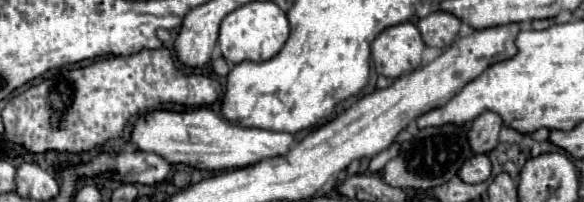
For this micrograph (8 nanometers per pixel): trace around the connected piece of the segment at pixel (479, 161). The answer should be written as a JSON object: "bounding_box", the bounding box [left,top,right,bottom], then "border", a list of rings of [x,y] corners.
{"bounding_box":[458,155,492,185],"border":[[[474,155],[470,157],[470,161],[466,161],[466,165],[462,165],[462,169],[458,171],[458,177],[462,177],[462,181],[474,185],[474,183],[482,183],[490,177],[492,165],[490,159],[486,155]]]}

